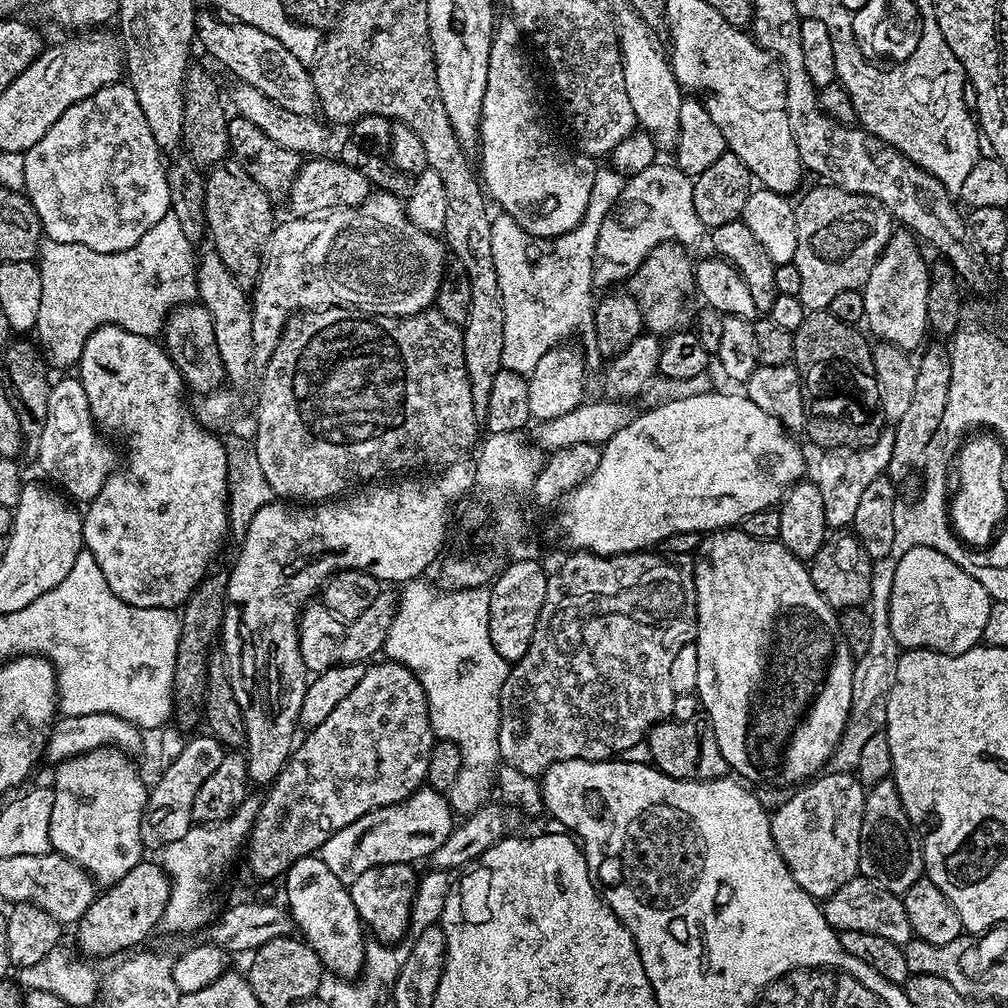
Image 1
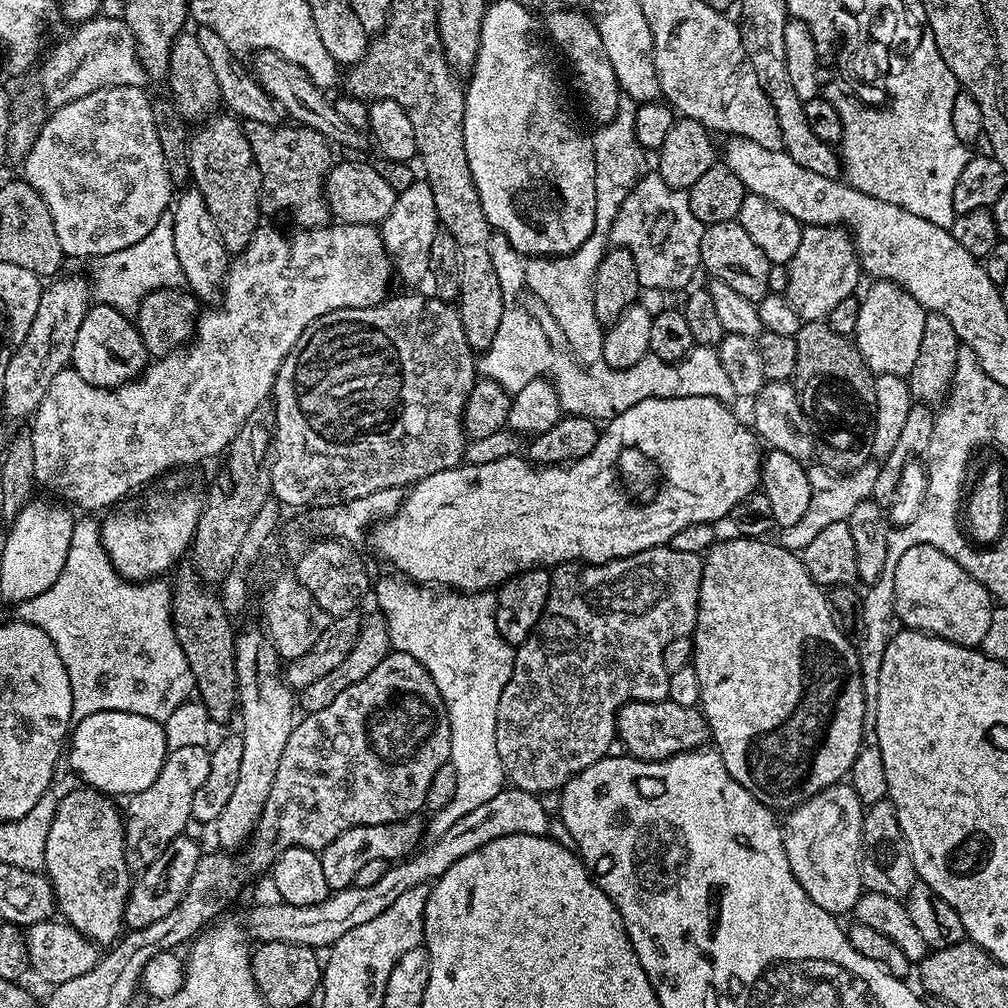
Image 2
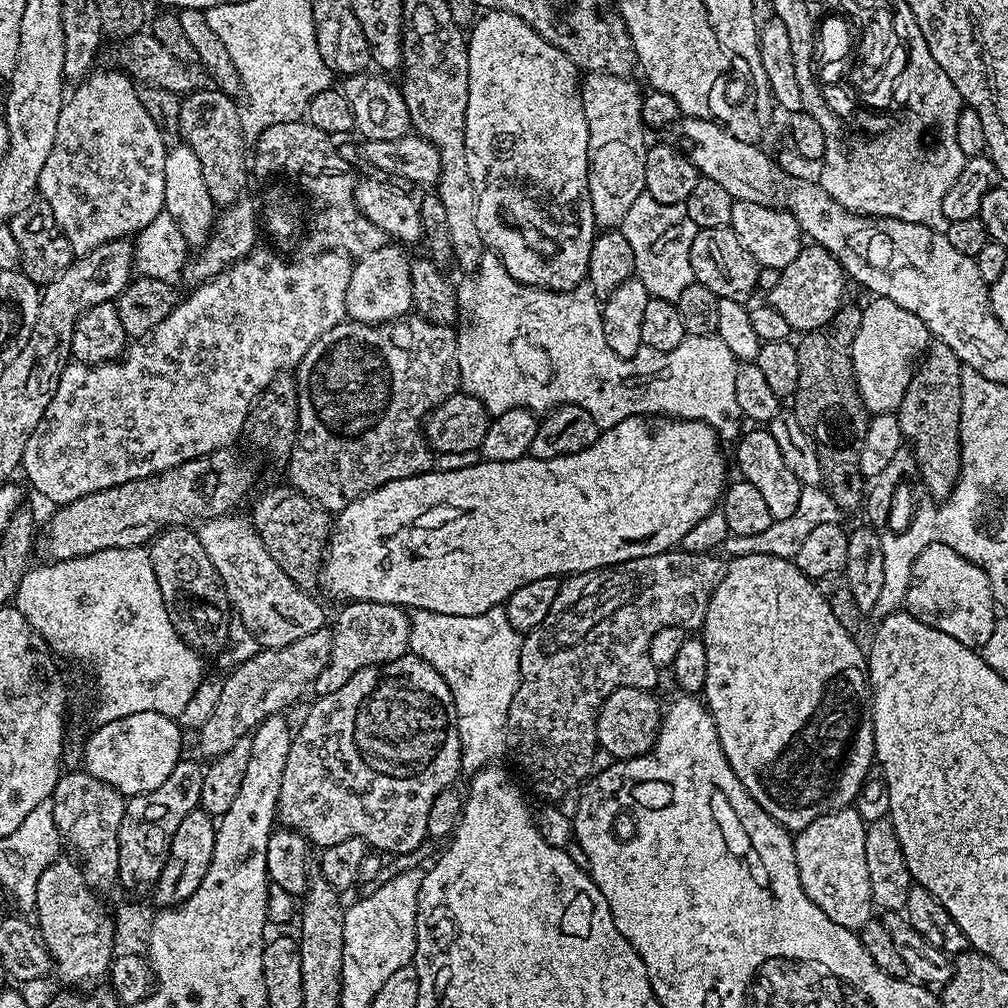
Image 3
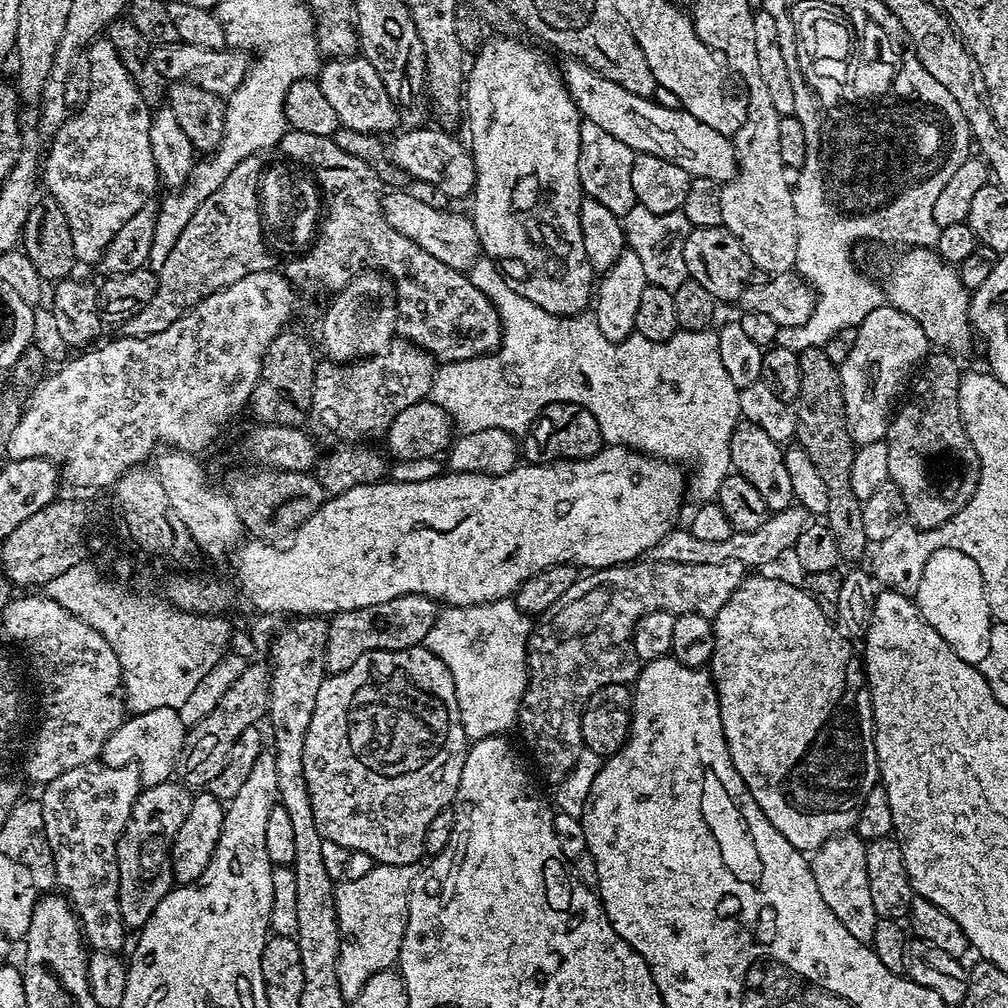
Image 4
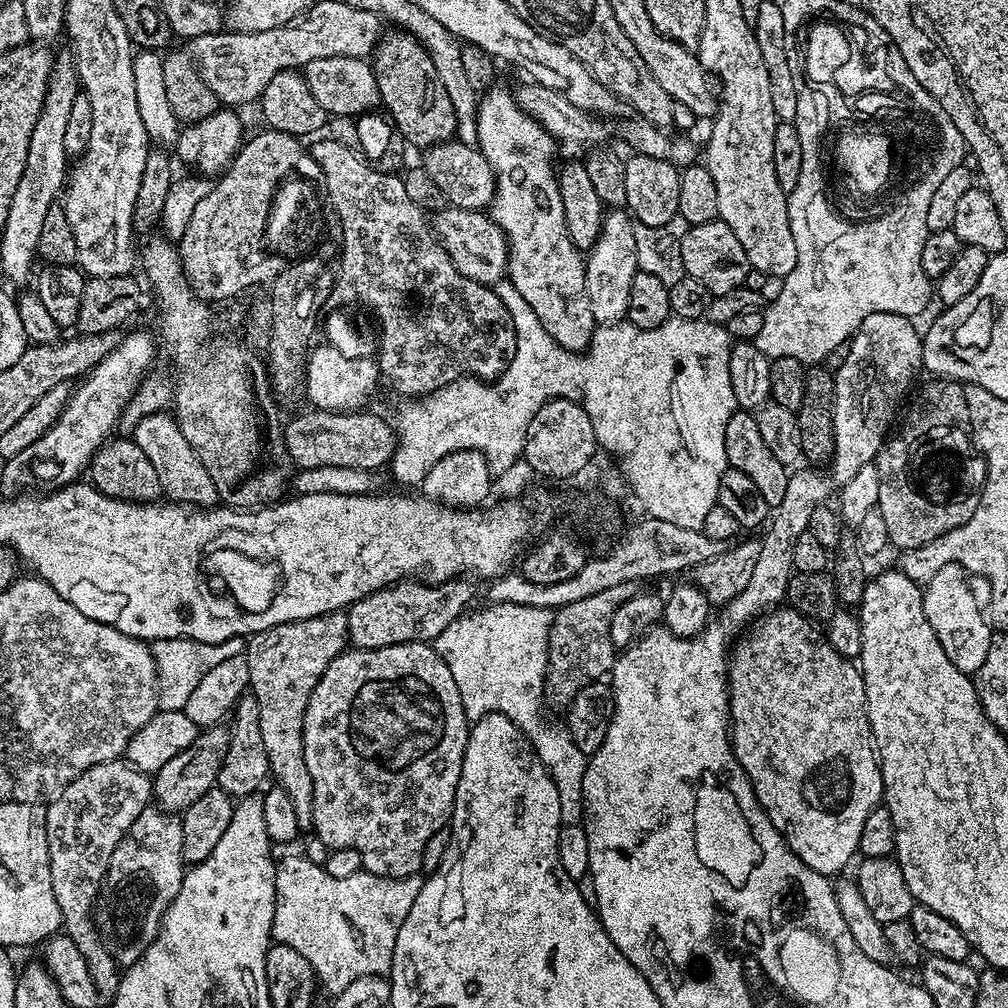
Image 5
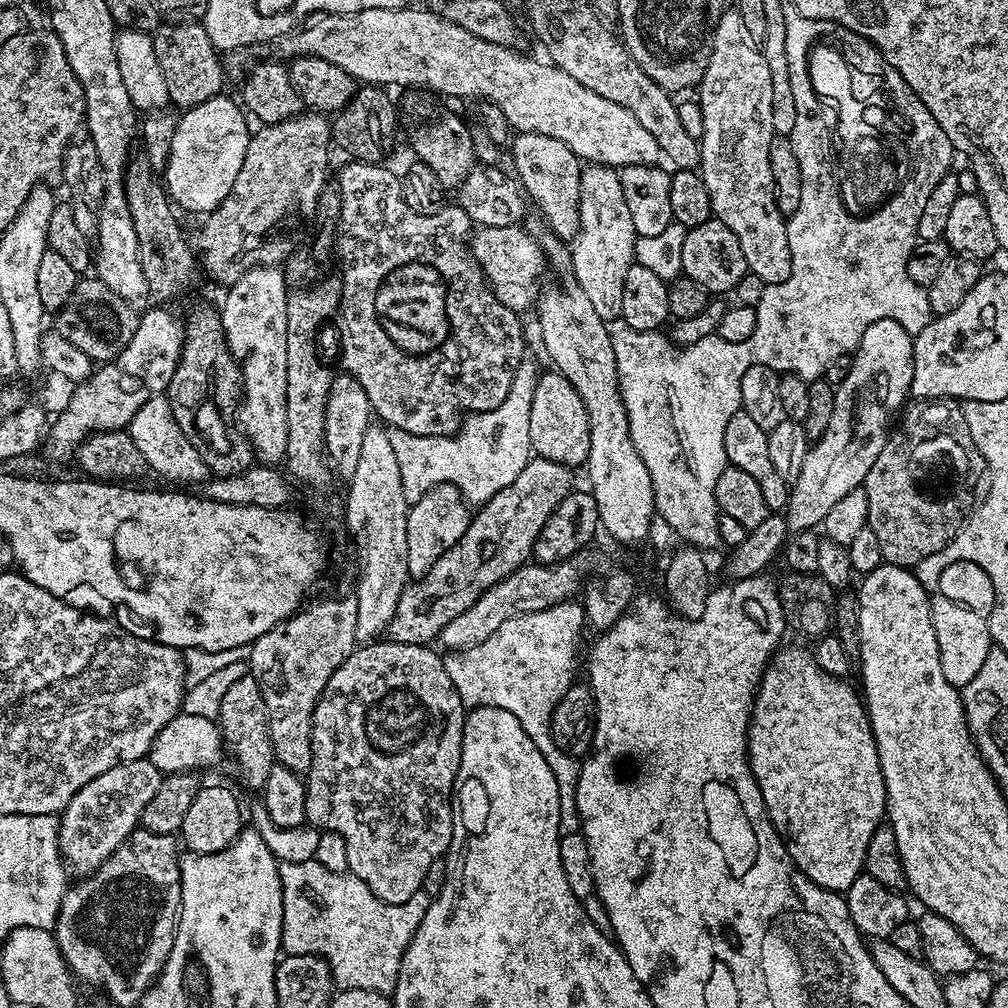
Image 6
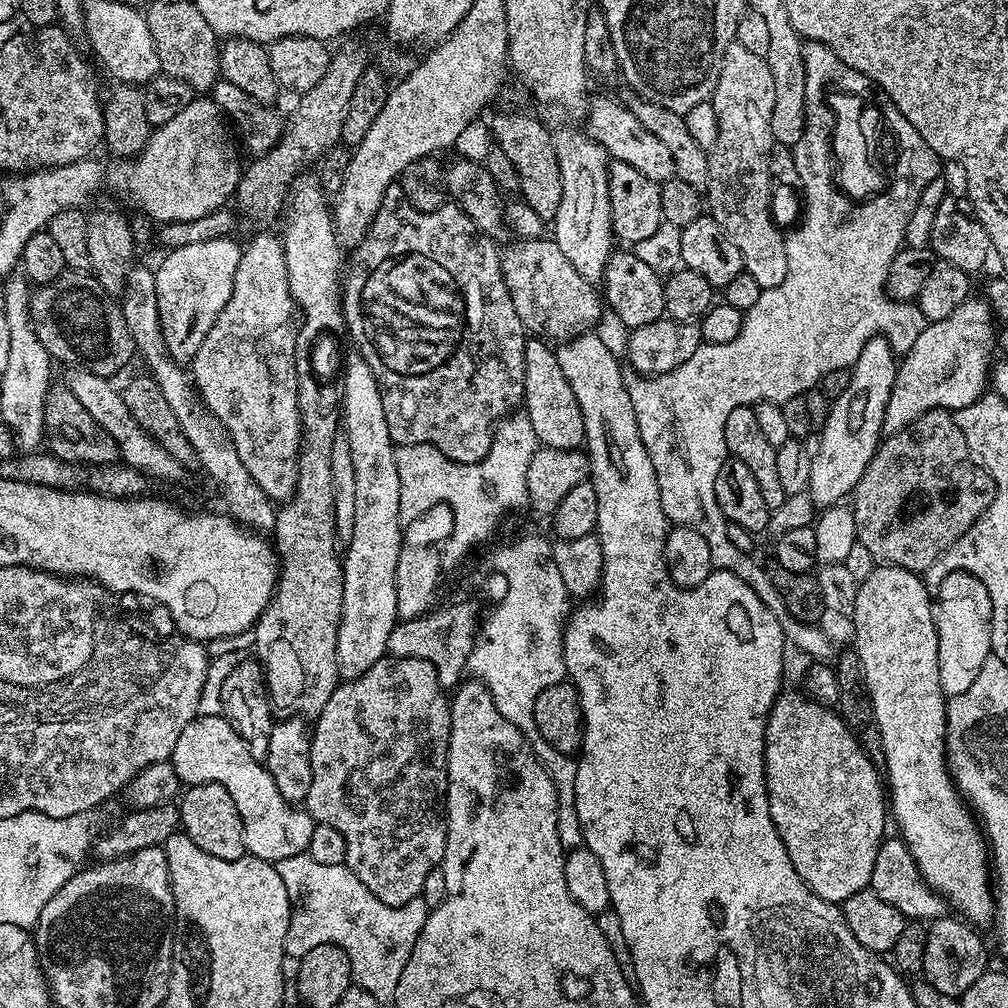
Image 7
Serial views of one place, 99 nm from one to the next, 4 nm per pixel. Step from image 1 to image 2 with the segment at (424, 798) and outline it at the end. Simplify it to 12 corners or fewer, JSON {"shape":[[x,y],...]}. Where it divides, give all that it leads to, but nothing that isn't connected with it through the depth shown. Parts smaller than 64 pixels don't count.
{"shape":[[419,819],[354,827],[320,852],[331,891],[369,862],[405,859]]}

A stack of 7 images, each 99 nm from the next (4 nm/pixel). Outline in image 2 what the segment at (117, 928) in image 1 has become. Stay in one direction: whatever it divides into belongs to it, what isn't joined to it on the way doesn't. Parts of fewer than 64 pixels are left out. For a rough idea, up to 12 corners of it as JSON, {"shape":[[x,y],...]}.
{"shape":[[174,838],[135,877],[129,929],[166,918],[182,902],[202,849]]}

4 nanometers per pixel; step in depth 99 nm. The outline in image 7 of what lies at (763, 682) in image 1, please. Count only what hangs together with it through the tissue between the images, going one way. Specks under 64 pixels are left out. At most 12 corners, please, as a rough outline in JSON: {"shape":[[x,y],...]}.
{"shape":[[781,691],[770,818],[808,889],[871,885],[881,769],[835,707]]}

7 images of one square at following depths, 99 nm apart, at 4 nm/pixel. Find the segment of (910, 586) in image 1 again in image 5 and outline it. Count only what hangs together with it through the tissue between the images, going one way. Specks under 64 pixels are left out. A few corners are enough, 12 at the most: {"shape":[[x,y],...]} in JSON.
{"shape":[[960,564],[923,585],[946,658],[975,674],[994,628]]}

